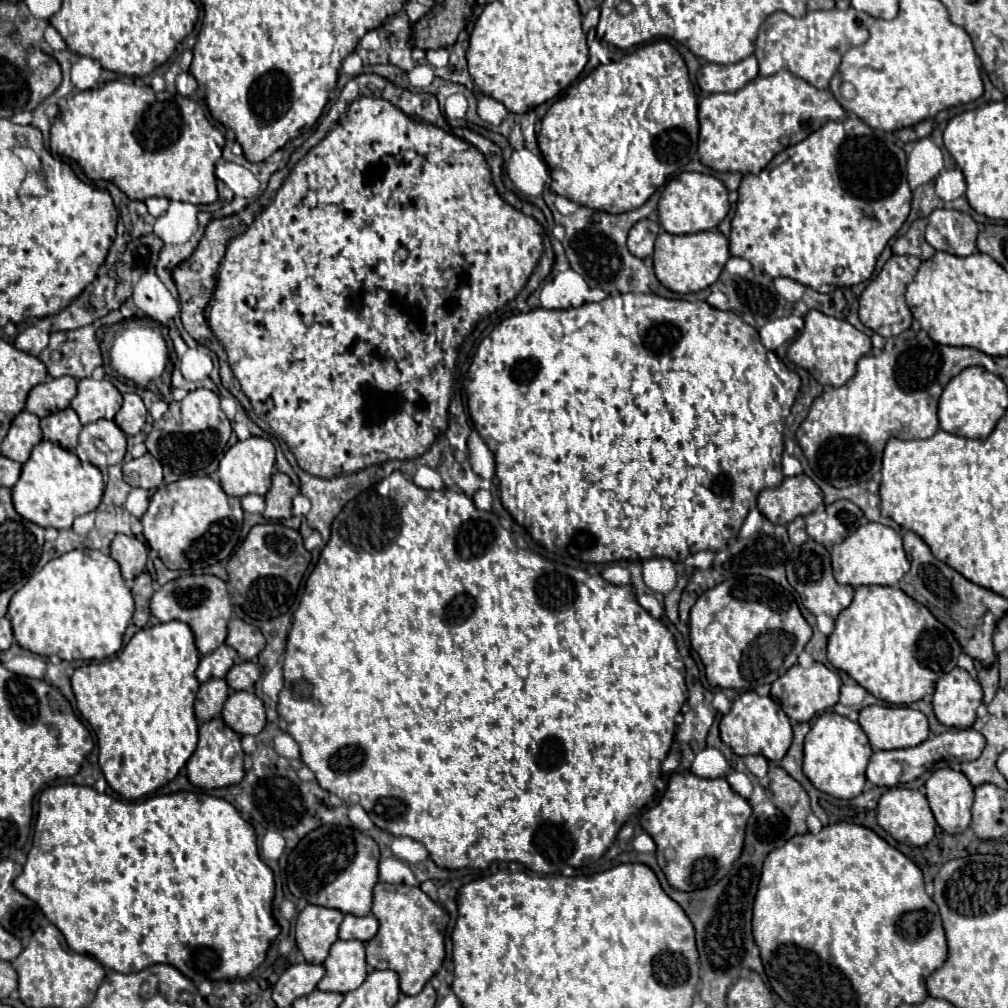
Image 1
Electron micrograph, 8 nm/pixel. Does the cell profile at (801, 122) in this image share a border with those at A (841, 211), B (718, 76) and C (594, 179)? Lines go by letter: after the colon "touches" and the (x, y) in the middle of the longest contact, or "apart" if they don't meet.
A: touches (794, 144)
B: touches (732, 92)
C: touches (698, 137)

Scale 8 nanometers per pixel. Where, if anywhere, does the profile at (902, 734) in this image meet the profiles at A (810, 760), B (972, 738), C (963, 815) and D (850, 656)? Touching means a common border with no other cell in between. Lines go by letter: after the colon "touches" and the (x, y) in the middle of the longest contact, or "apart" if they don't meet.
A: touches (865, 734)
B: touches (903, 748)
C: apart
D: touches (899, 705)

